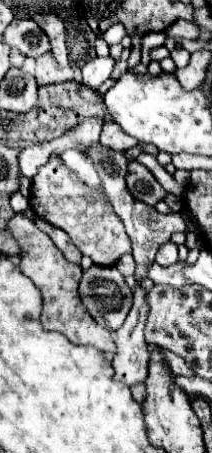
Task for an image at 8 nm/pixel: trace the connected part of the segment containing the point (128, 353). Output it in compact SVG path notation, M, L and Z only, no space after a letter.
M139 286L135 288L133 308L125 324L115 332L117 352L111 366L115 370L115 380L127 386L145 382L145 376L149 374L149 348L143 338L143 328L145 328L145 318L147 318L147 304L143 300L145 292L147 290Z

